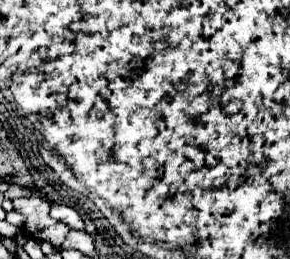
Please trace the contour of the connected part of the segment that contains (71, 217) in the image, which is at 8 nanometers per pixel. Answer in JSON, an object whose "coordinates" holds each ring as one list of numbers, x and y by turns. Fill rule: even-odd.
{"coordinates":[[52,205,52,217,66,223,70,229,84,229,84,221,82,217,72,209,72,207,66,207,66,205]]}

